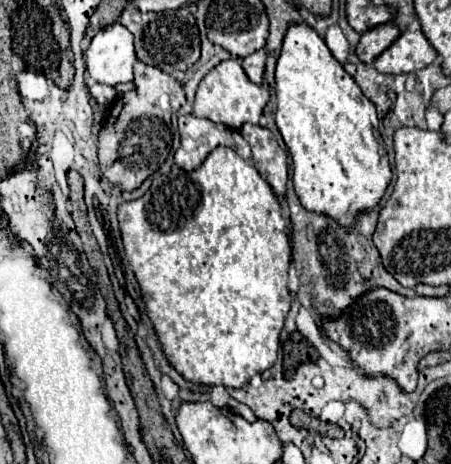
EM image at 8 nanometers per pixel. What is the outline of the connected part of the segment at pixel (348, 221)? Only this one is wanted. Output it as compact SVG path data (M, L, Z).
M289 24L281 54L275 68L275 94L277 94L277 128L293 158L293 188L297 198L307 210L331 216L343 226L351 226L357 216L379 204L391 182L391 168L387 150L377 136L377 110L375 104L361 92L357 82L345 72L343 64L331 54L325 40L307 24Z

